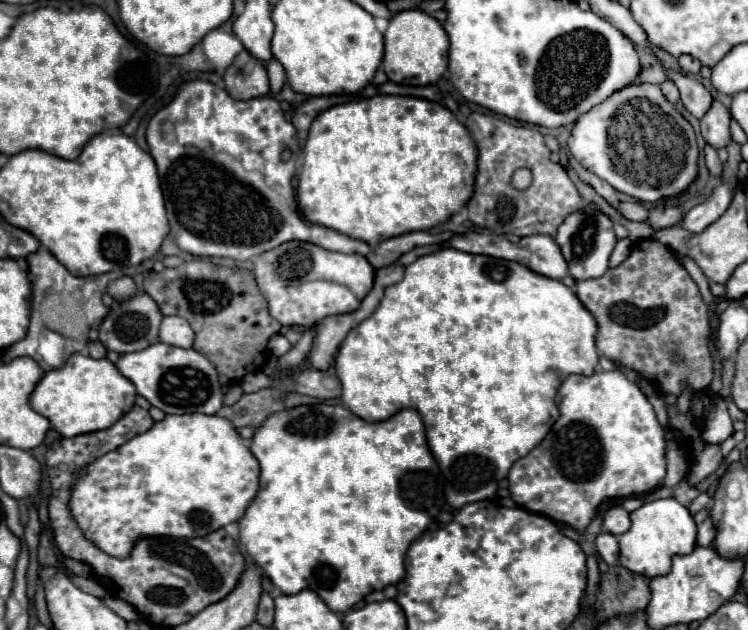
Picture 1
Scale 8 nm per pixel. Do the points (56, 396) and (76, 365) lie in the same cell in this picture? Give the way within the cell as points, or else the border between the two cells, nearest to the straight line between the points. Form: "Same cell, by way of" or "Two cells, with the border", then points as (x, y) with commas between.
Same cell, by way of (70, 384)

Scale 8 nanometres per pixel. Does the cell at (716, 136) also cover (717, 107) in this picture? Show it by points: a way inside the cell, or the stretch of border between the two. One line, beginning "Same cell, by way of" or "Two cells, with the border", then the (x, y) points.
Same cell, by way of (716, 126)

